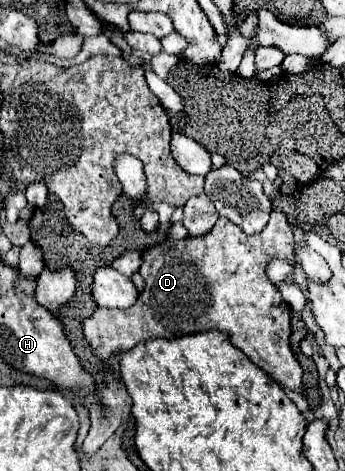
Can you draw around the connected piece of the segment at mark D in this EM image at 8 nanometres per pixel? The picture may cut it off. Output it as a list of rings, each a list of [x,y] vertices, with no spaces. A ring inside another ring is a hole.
[[[272,211],[264,231],[256,235],[246,235],[238,225],[220,217],[212,231],[202,237],[188,237],[182,241],[168,239],[168,247],[154,245],[144,249],[140,275],[146,281],[146,287],[138,295],[136,305],[122,311],[96,309],[90,317],[82,319],[84,339],[104,365],[100,369],[102,383],[94,381],[96,395],[100,399],[90,399],[92,427],[84,439],[82,453],[92,455],[98,451],[132,409],[126,385],[112,377],[108,359],[148,339],[172,339],[210,329],[224,331],[230,335],[232,345],[244,351],[254,365],[266,371],[280,385],[300,393],[302,368],[290,349],[290,309],[266,277],[270,255],[284,257],[294,263],[292,243],[294,235],[288,227],[286,215]]]

